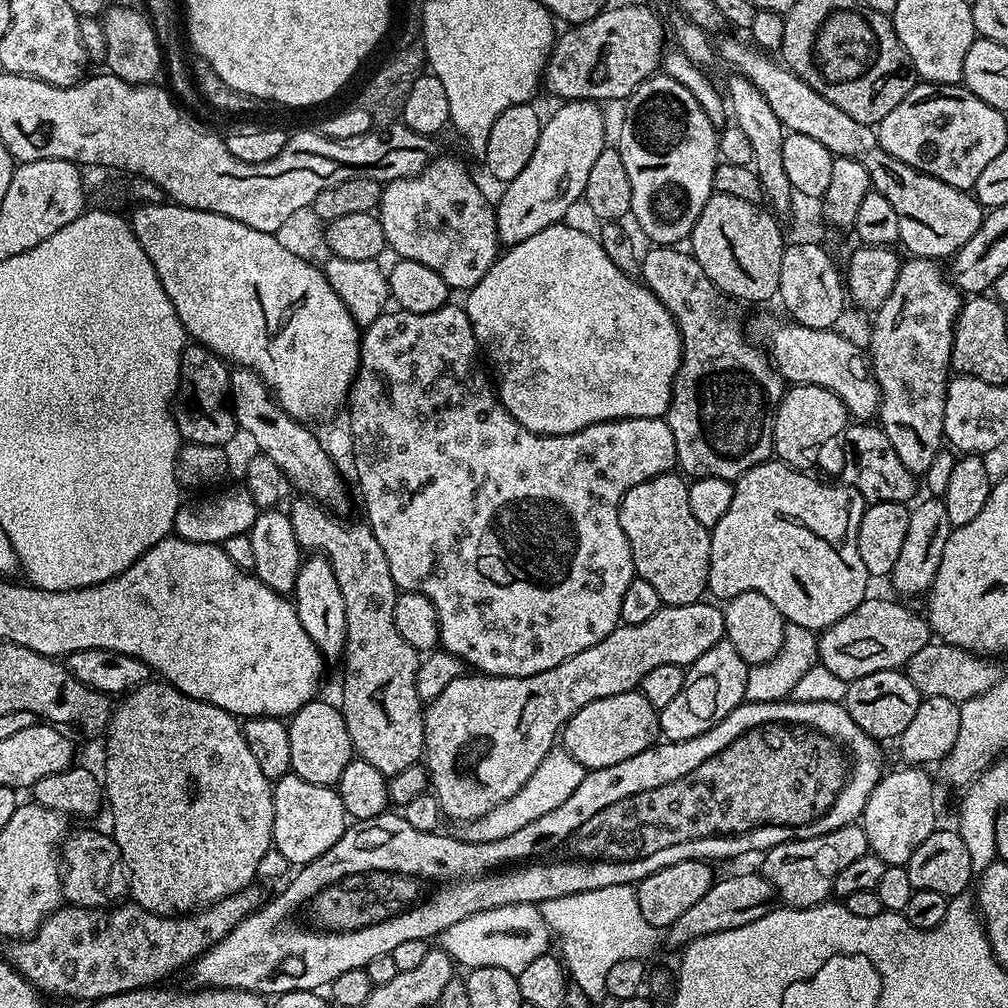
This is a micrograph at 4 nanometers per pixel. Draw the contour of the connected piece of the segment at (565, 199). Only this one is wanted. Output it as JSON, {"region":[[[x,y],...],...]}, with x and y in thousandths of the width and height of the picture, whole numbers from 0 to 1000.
{"region":[[[565,99],[555,104],[556,108],[548,116],[541,118],[534,135],[534,143],[526,161],[508,180],[501,182],[496,199],[491,199],[492,231],[497,243],[507,244],[534,232],[534,228],[542,228],[547,222],[557,221],[560,214],[578,195],[581,188],[581,176],[585,173],[593,153],[601,146],[599,139],[599,111],[589,99]]]}

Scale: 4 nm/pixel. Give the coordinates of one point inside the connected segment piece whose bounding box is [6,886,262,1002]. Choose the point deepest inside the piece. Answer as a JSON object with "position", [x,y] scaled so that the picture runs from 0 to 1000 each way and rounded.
{"position":[86,946]}

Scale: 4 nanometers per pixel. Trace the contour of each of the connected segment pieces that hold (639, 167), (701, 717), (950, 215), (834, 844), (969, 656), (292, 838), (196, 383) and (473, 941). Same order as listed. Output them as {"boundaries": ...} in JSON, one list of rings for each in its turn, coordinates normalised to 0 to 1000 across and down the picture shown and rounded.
{"boundaries":[[[[658,73],[637,80],[618,107],[619,120],[615,123],[613,150],[617,165],[621,165],[621,173],[625,173],[626,217],[631,217],[632,224],[647,237],[648,243],[674,243],[686,235],[692,212],[696,212],[696,204],[700,204],[702,197],[708,193],[706,182],[712,162],[711,126],[677,81],[669,81],[669,77]]],[[[722,634],[713,635],[708,641],[704,641],[704,645],[696,649],[696,653],[682,660],[677,685],[673,685],[665,700],[654,703],[654,729],[663,736],[684,734],[712,720],[712,716],[716,716],[720,708],[727,706],[733,698],[739,697],[743,664],[743,659],[736,653],[736,649],[732,649],[732,645],[728,645]]],[[[718,40],[714,44],[713,41],[712,56],[720,63],[727,63],[730,66],[727,68],[733,74],[740,76],[752,87],[756,97],[764,101],[764,109],[772,113],[772,121],[776,121],[783,132],[791,131],[808,137],[827,156],[847,157],[847,161],[852,161],[858,167],[859,173],[863,173],[865,189],[875,192],[875,196],[887,204],[887,212],[891,212],[892,241],[897,242],[902,255],[933,260],[936,254],[947,254],[954,244],[958,244],[958,240],[962,240],[962,236],[966,236],[978,210],[957,188],[942,185],[879,153],[866,124],[851,121],[843,117],[839,109],[831,109],[827,101],[822,101],[815,97],[815,93],[812,93],[812,89],[800,85],[800,81],[778,66],[773,59],[751,50],[745,43]]],[[[852,816],[840,817],[823,827],[812,827],[810,831],[800,831],[799,833],[785,833],[776,835],[772,839],[763,841],[757,846],[758,853],[752,858],[756,866],[766,880],[770,882],[770,888],[783,901],[807,901],[810,897],[816,897],[826,888],[825,880],[827,871],[831,871],[831,863],[839,859],[844,859],[850,851],[855,851],[863,844],[861,832],[857,826],[856,820]]],[[[923,637],[915,641],[915,645],[907,649],[907,653],[901,655],[899,666],[914,691],[934,690],[955,696],[970,688],[978,688],[978,685],[982,685],[992,676],[994,664],[988,658],[987,654],[960,647],[948,639]]],[[[292,768],[273,775],[270,783],[272,792],[272,823],[270,835],[277,846],[290,859],[301,859],[312,855],[347,820],[347,811],[339,800],[339,792],[332,781],[315,780],[304,776]]],[[[197,339],[184,340],[179,360],[179,382],[175,385],[173,412],[180,434],[188,440],[226,442],[236,433],[234,413],[226,392],[228,365],[214,350]]],[[[507,897],[478,903],[474,907],[458,911],[458,915],[450,915],[450,919],[437,926],[435,937],[460,962],[494,958],[494,962],[506,962],[515,966],[522,962],[522,958],[526,958],[526,954],[530,954],[530,950],[545,943],[544,929],[546,930],[544,916],[538,911],[533,898]]]]}

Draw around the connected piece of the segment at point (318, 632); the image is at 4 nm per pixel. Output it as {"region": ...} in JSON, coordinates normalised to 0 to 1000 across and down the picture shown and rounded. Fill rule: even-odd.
{"region":[[[306,550],[299,555],[292,598],[296,617],[300,617],[300,625],[308,629],[308,637],[312,637],[317,650],[325,657],[336,656],[343,641],[343,597],[339,597],[335,573],[331,573],[331,565],[327,565],[327,558],[322,552]]]}

